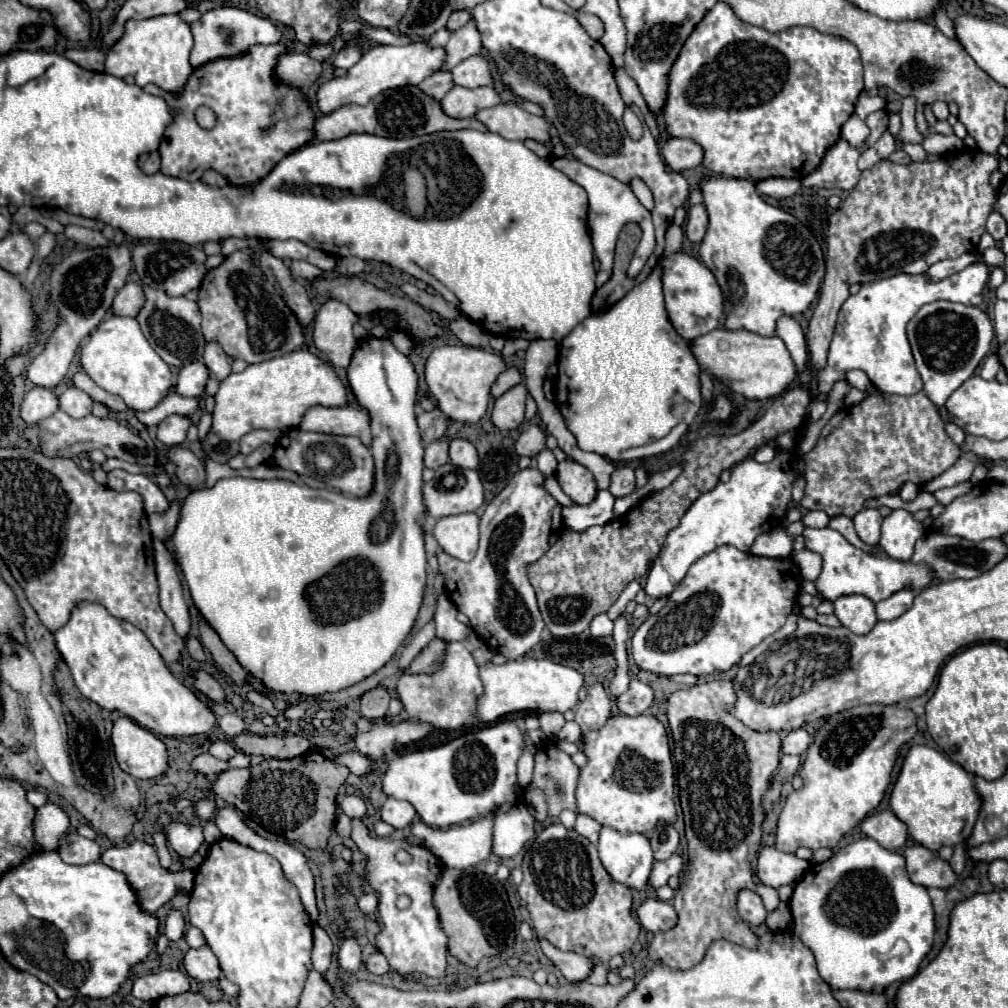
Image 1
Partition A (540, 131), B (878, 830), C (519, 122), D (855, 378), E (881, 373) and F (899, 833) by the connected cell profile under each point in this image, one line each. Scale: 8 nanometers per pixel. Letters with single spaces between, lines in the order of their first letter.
A C
B F
D
E

